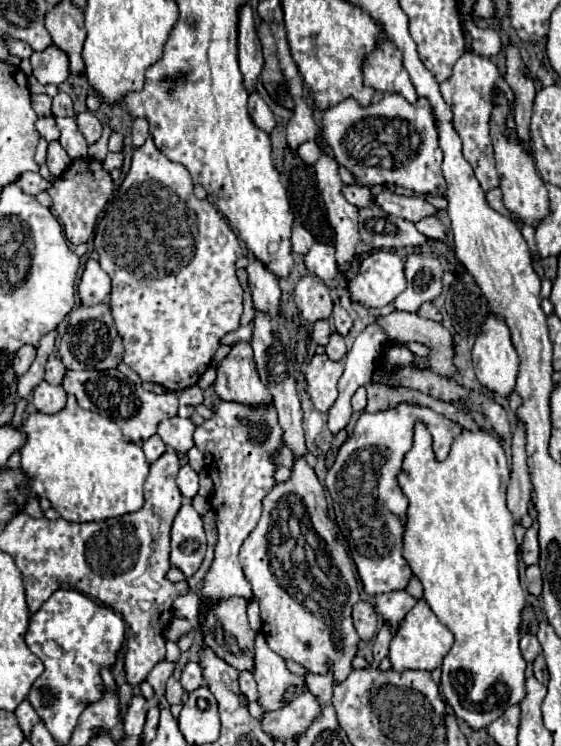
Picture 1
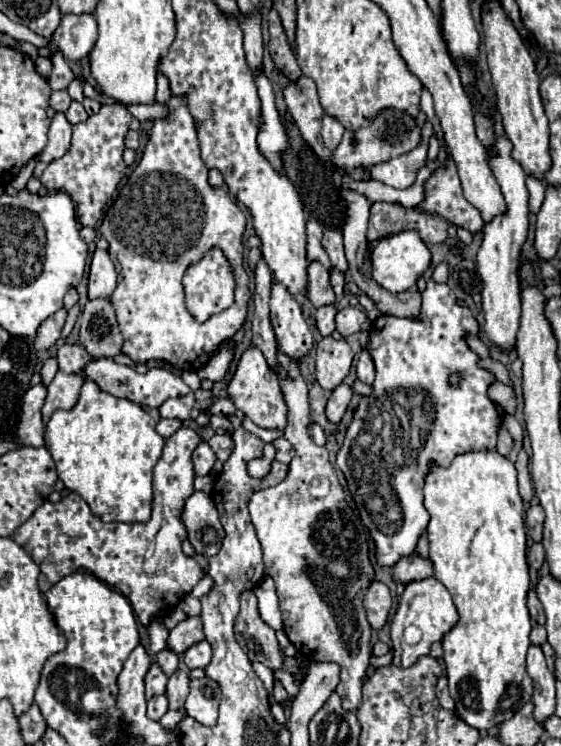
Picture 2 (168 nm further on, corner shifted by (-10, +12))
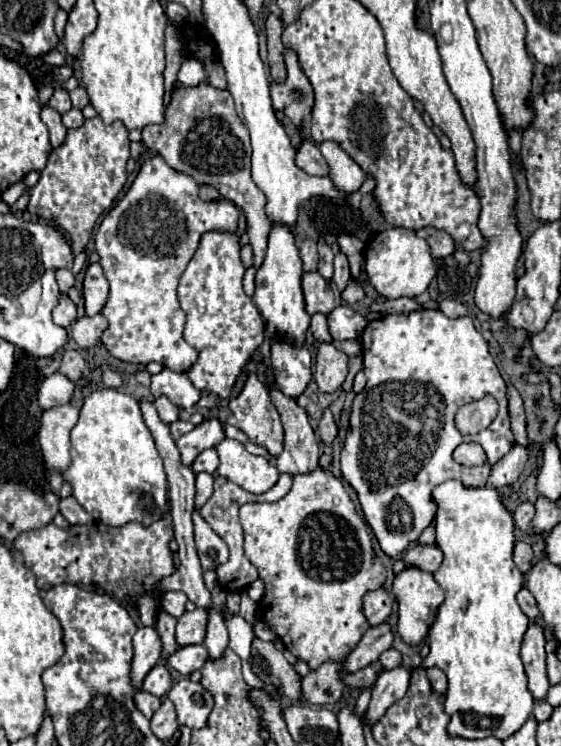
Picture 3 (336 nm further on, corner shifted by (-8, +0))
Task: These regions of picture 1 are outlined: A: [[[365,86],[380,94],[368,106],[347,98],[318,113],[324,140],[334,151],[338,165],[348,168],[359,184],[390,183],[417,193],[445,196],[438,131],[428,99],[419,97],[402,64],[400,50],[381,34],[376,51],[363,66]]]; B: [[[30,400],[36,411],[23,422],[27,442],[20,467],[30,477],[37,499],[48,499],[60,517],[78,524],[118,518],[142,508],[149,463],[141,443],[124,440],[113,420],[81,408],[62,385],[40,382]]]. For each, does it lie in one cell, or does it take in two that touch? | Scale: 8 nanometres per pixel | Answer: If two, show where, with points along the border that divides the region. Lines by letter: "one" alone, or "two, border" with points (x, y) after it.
A: two, border (380, 94), (400, 93), (410, 102), (419, 97)
B: two, border (67, 395), (65, 405), (58, 411), (49, 414), (36, 411)

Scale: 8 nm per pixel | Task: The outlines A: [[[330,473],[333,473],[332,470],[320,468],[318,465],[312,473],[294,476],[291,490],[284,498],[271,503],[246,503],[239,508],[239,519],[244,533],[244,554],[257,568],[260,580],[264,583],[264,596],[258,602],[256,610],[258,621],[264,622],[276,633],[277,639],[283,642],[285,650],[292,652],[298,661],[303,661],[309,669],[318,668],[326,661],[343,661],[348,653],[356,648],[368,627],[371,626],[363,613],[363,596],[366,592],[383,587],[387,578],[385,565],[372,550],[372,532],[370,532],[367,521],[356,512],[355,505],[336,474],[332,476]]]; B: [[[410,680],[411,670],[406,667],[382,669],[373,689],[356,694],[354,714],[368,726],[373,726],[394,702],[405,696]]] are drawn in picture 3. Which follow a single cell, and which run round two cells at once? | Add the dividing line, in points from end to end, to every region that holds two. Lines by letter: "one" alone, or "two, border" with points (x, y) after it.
A: one
B: two, border (371, 689), (367, 708), (361, 718)

